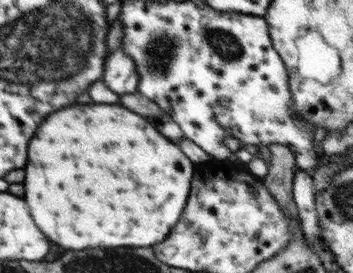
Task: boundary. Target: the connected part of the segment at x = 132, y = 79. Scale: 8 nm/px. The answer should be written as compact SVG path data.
M117 49L108 53L105 59L105 73L103 83L117 95L137 91L139 75L135 71L133 61L123 53L123 49Z

